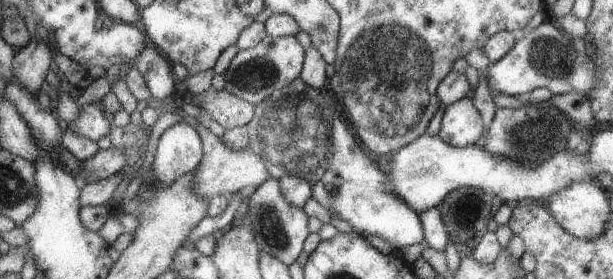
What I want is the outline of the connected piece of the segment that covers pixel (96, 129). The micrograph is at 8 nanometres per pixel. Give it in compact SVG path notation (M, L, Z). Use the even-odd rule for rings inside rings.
M94 103L80 106L76 119L66 123L66 128L69 132L92 140L94 143L110 133L109 123Z

